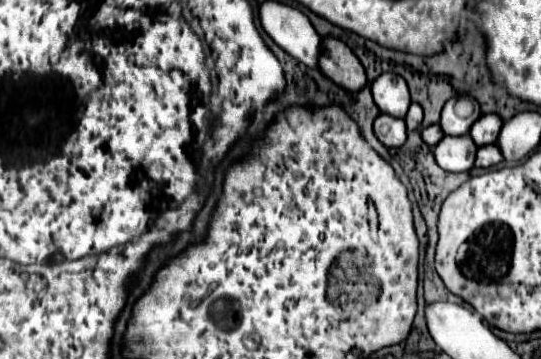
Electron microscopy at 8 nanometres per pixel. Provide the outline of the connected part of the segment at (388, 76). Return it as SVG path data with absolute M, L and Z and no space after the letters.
M383 73L371 83L373 99L381 113L387 113L391 117L405 117L411 99L407 83L397 73Z

